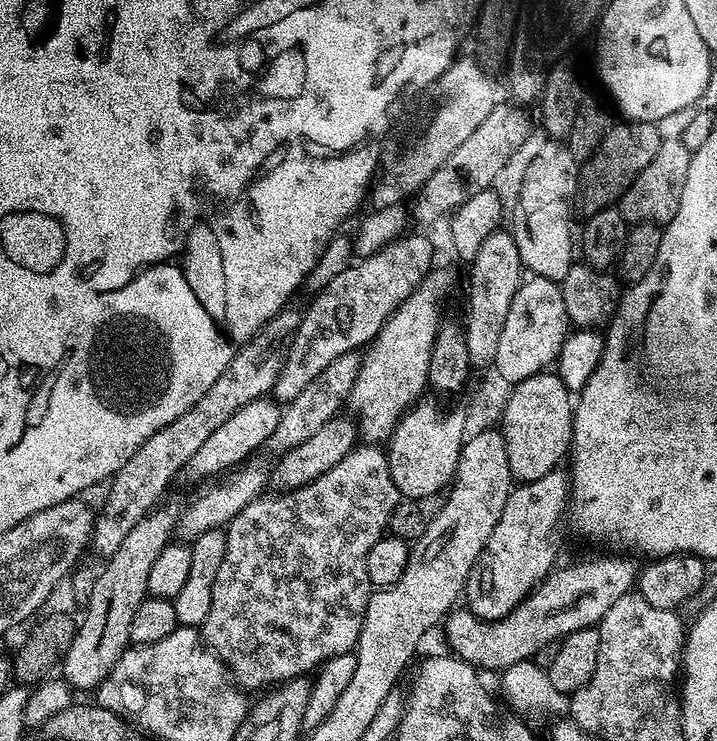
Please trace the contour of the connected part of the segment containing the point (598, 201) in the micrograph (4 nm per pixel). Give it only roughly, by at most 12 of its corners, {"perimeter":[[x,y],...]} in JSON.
{"perimeter":[[619,122],[580,172],[584,214],[615,205],[658,154],[652,122]]}

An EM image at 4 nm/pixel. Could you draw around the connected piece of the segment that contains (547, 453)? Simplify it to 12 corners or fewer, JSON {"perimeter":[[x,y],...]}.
{"perimeter":[[555,371],[512,385],[509,474],[529,484],[572,446],[574,396]]}

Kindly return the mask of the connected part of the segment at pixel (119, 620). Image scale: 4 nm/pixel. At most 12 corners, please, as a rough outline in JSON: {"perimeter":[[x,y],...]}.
{"perimeter":[[181,505],[148,512],[107,557],[62,661],[95,690],[130,647],[150,566]]}

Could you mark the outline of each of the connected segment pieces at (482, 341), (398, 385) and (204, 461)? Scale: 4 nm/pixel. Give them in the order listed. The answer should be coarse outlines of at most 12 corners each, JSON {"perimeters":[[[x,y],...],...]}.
{"perimeters":[[[511,231],[470,261],[466,350],[473,369],[496,363],[502,326],[522,283]],[[427,278],[367,345],[346,404],[369,445],[425,395],[451,292]],[[261,398],[222,422],[182,469],[196,484],[243,465],[278,427]]]}

